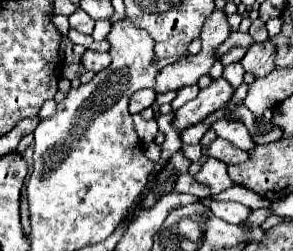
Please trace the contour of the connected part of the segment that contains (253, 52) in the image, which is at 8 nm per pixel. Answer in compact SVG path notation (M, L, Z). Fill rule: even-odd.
M267 40L263 44L253 44L247 50L241 64L245 72L259 78L259 76L267 76L273 70L273 58L275 58L275 46Z

